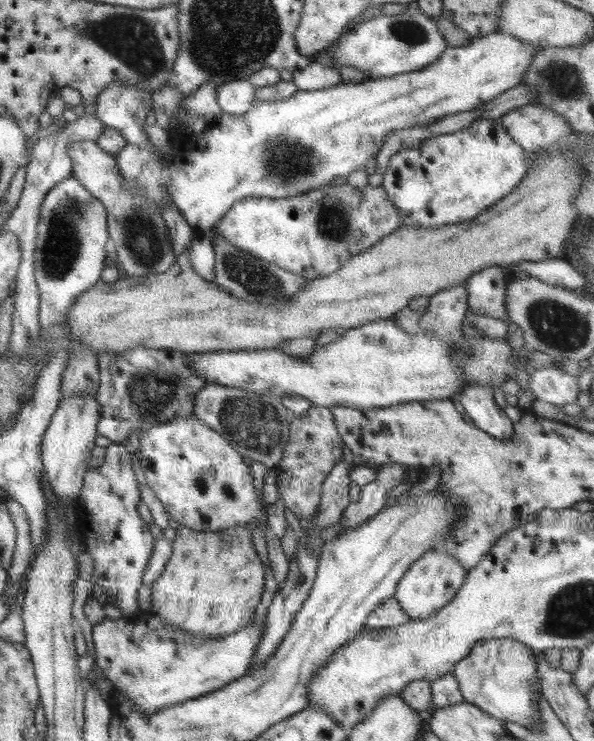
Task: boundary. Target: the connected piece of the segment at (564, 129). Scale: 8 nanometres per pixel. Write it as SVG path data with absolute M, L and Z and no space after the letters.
M537 103L504 113L499 121L506 132L528 152L548 146L573 132L569 120Z

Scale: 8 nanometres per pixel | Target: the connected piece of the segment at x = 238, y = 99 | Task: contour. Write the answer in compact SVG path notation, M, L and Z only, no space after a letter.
M248 79L234 80L222 84L216 91L216 100L225 113L231 115L244 114L251 104L257 100L255 88Z

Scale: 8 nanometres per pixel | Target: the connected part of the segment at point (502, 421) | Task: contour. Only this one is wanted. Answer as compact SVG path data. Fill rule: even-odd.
M480 383L463 386L455 398L465 408L473 426L490 434L493 438L505 440L514 436L513 421L494 401L494 390Z

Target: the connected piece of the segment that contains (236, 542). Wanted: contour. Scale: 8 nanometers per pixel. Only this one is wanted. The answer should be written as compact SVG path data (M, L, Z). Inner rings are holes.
M180 526L164 573L150 586L150 616L206 639L238 632L254 622L253 614L264 592L264 574L252 544L252 528L234 526L204 532Z

